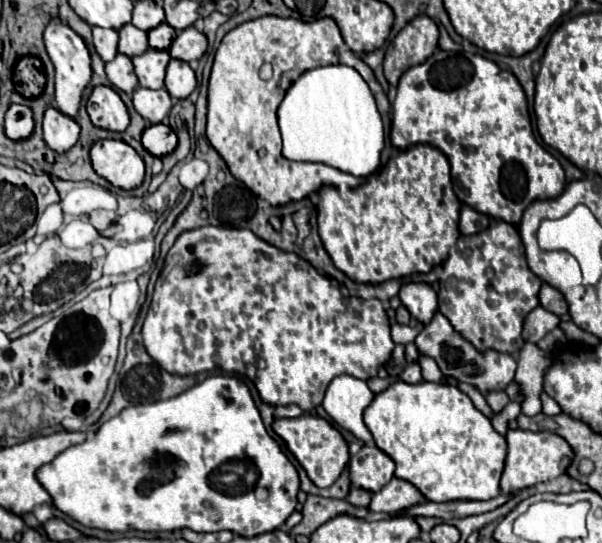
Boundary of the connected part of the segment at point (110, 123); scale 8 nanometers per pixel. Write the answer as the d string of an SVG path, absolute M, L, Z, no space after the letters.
M96 86L88 98L88 116L94 126L114 132L124 132L130 116L118 92L110 86Z

